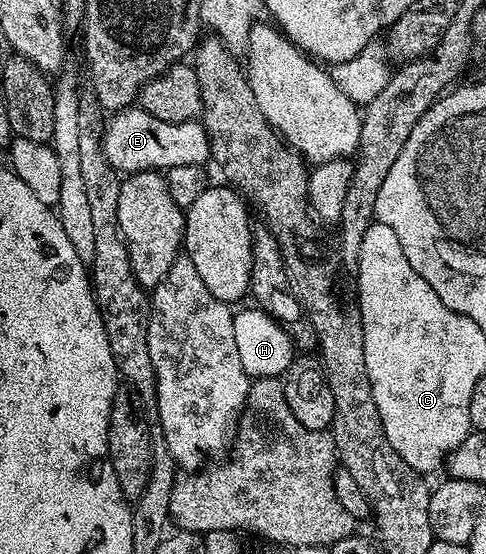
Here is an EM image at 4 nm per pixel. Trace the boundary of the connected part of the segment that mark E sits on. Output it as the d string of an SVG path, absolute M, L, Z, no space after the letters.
M131 105L123 111L113 112L105 120L102 129L102 148L108 161L119 173L136 171L160 171L176 165L202 165L210 159L210 142L208 133L201 122L160 121L160 117L152 117L141 105Z

